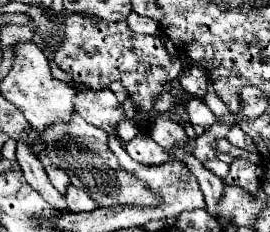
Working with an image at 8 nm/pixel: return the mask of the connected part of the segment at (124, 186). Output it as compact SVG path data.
M73 113L73 119L69 123L55 123L55 127L49 127L49 131L39 133L45 143L45 155L49 155L49 161L55 167L61 167L69 179L71 185L83 189L99 207L115 207L115 205L157 205L161 203L161 197L155 195L143 181L129 175L119 163L113 151L107 147L107 133L89 125L85 119L81 119L77 113Z

